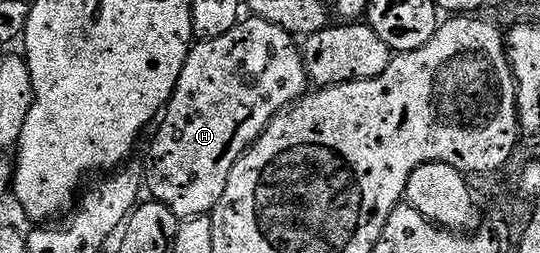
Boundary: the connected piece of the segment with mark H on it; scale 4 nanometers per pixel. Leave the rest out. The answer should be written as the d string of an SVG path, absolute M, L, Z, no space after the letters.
M249 16L238 25L236 30L227 32L218 38L206 38L198 41L192 47L187 56L187 60L183 64L183 72L177 81L175 92L169 98L169 104L163 111L163 117L160 119L161 127L157 130L157 135L153 138L153 143L149 146L149 163L143 169L143 182L151 193L152 201L162 202L171 213L177 215L178 219L188 220L190 218L200 218L208 215L217 207L219 200L223 196L223 192L227 188L227 180L231 176L231 168L241 159L241 155L260 138L265 129L269 127L269 121L275 115L281 113L282 110L293 105L294 102L305 97L310 89L309 73L305 71L305 60L303 57L302 47L299 45L298 39L292 34L287 33L283 28L276 27L267 20Z

